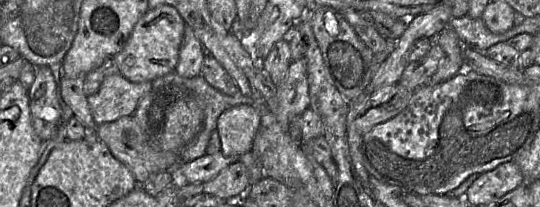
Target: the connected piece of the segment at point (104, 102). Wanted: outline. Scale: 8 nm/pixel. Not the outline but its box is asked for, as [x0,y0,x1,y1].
[87,73,152,125]

